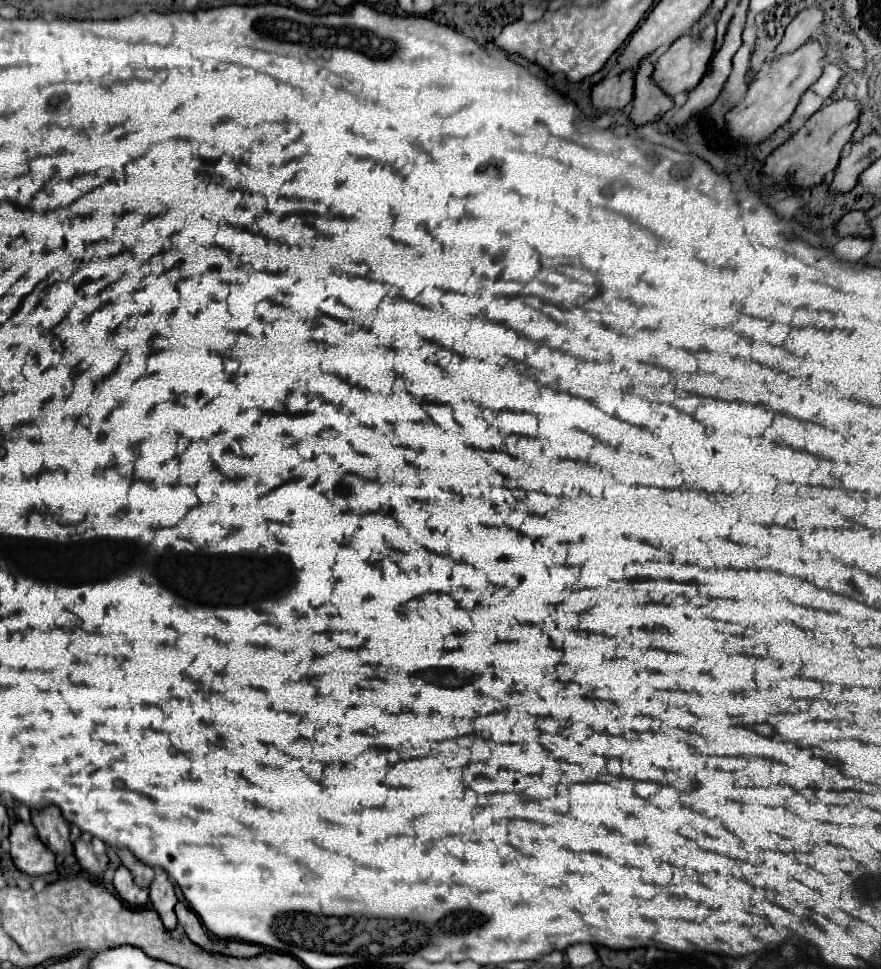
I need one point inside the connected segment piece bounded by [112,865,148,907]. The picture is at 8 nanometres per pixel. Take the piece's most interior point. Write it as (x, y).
(135, 897)

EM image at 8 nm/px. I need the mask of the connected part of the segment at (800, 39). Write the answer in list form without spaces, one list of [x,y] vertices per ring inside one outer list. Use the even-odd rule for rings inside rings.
[[[804,9],[798,13],[798,17],[786,27],[786,33],[778,47],[774,49],[772,59],[778,59],[784,53],[796,51],[800,45],[804,45],[812,37],[812,29],[822,23],[822,11],[820,9]]]

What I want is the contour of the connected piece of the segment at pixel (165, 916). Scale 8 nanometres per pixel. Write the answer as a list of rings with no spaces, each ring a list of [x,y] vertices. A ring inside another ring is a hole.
[[[156,869],[156,877],[154,883],[150,885],[150,907],[158,911],[158,917],[162,919],[166,929],[174,929],[176,927],[176,913],[174,913],[174,905],[178,903],[176,893],[174,893],[174,885],[168,881],[168,875],[162,869]]]

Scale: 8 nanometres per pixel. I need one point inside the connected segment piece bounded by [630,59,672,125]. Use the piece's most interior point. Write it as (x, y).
(650, 102)

